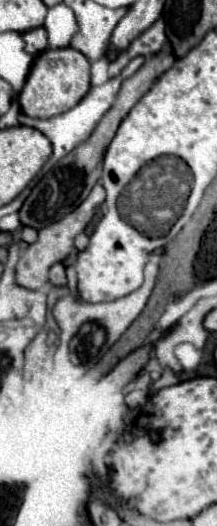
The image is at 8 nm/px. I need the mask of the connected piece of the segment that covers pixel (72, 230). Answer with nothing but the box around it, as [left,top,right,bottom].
[16,182,106,290]

